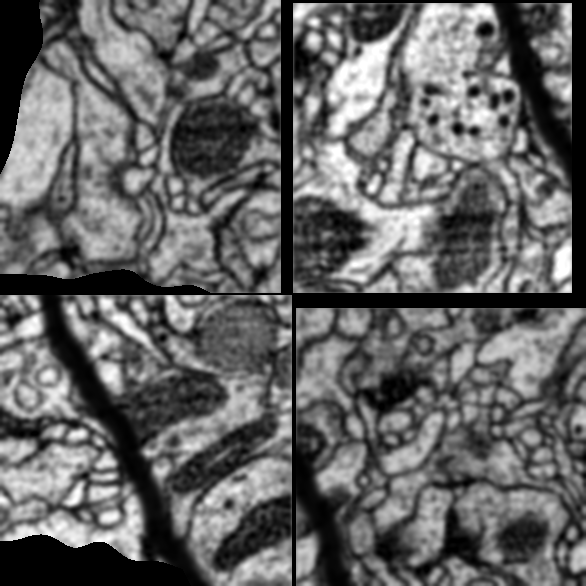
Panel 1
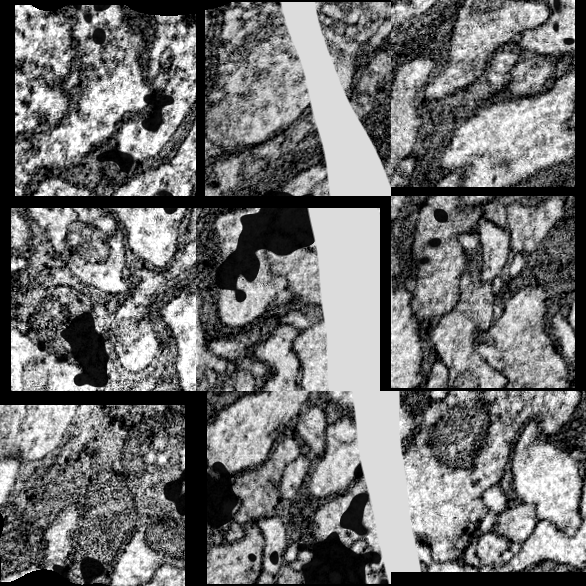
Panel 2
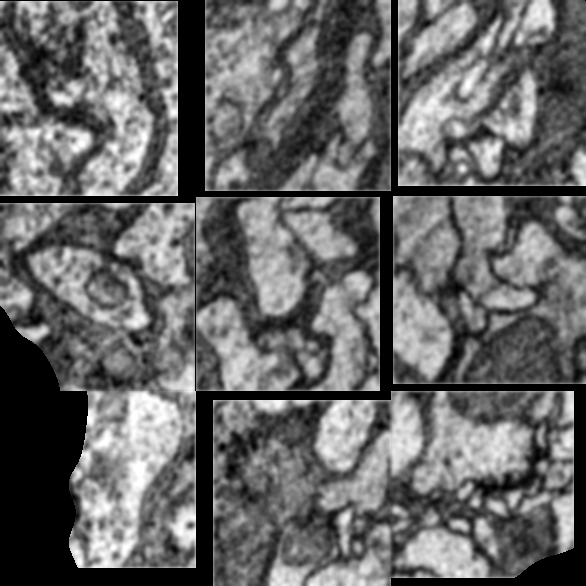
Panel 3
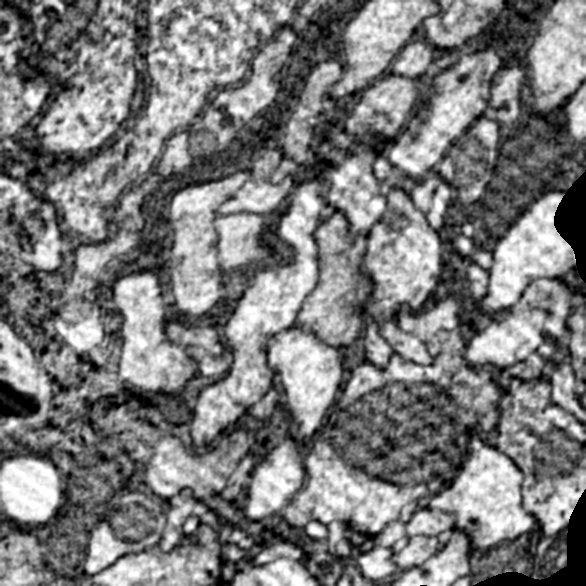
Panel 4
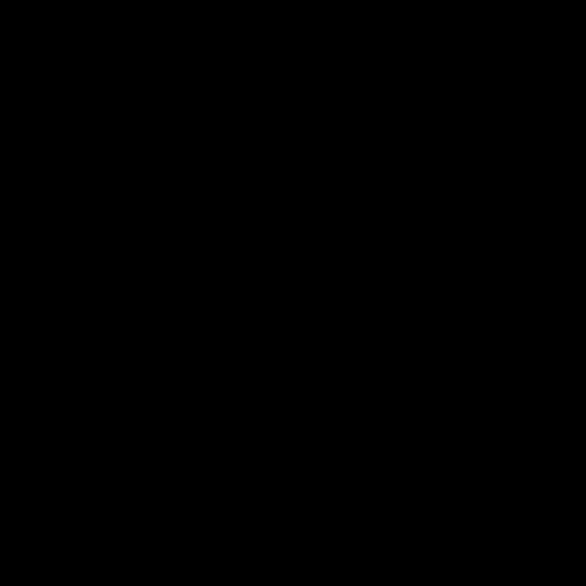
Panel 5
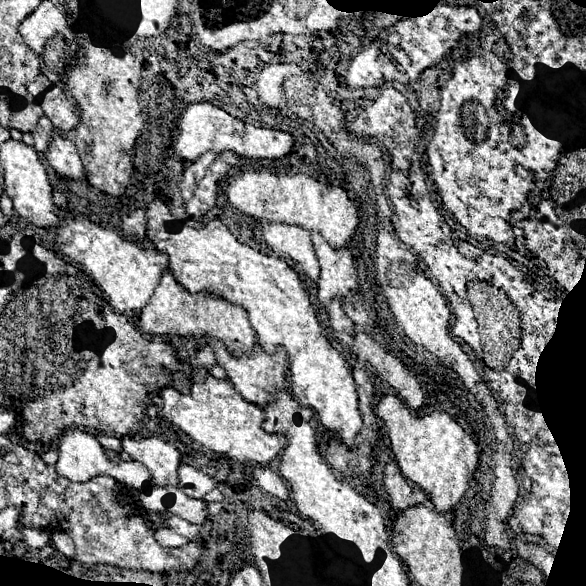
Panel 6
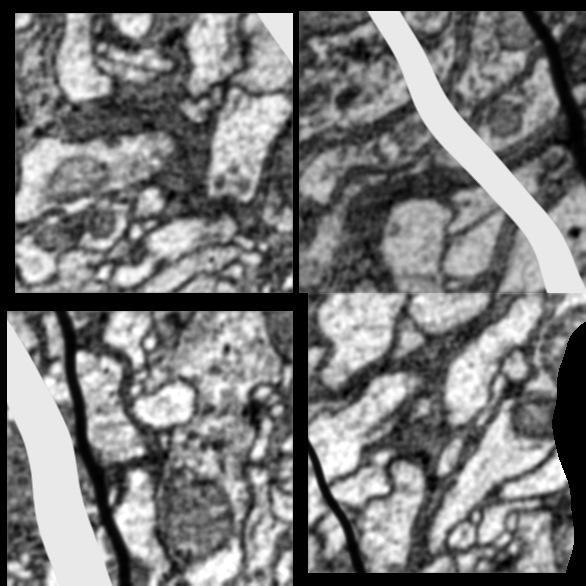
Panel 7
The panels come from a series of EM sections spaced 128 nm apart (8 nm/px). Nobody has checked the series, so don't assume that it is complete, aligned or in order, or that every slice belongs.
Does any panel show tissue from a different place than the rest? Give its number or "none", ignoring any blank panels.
1

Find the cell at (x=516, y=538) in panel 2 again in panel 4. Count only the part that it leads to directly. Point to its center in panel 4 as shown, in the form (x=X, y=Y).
(x=426, y=523)

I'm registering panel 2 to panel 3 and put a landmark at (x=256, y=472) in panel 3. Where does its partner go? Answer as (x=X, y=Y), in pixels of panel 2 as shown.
(x=131, y=455)

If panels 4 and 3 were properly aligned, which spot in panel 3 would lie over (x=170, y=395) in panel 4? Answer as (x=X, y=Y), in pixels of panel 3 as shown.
(x=295, y=421)

